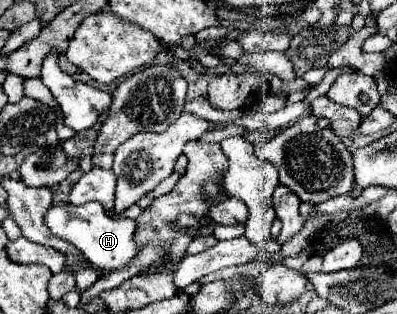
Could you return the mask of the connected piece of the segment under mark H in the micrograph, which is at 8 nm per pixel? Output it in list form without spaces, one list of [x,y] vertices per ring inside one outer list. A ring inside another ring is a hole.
[[[70,202],[52,204],[44,214],[44,224],[48,226],[48,230],[54,236],[76,246],[94,266],[98,266],[104,272],[126,266],[138,254],[138,248],[132,242],[134,220],[106,216],[100,202],[88,202],[88,204],[80,204],[80,206],[74,206]]]

